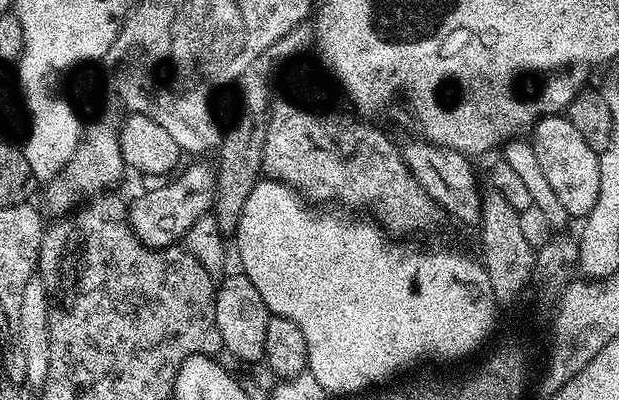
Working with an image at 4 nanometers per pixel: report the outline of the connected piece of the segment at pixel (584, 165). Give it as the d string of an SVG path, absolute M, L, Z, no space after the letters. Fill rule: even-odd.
M545 115L535 122L530 140L538 164L550 182L554 195L558 195L562 207L566 207L569 218L583 219L594 208L598 200L598 179L600 178L600 154L590 149L582 134L564 115Z

